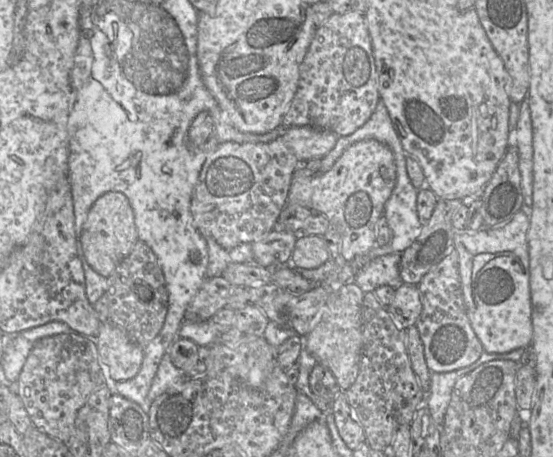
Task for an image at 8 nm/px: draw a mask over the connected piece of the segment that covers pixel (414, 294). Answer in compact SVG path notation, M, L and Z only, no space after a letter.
M403 284L396 289L395 298L387 310L402 329L416 325L422 313L418 285Z

